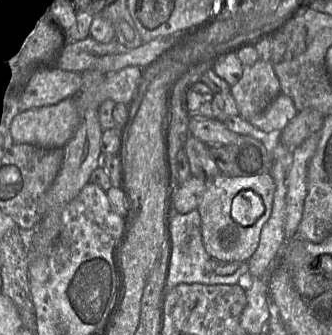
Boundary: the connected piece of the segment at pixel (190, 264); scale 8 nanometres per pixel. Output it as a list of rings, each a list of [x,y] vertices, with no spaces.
[[[197,209],[185,214],[174,213],[170,221],[170,231],[171,253],[166,278],[167,289],[172,289],[179,284],[238,285],[240,277],[249,274],[247,263],[241,263],[241,266],[232,275],[219,276],[212,272],[213,259],[203,245],[201,217]]]

